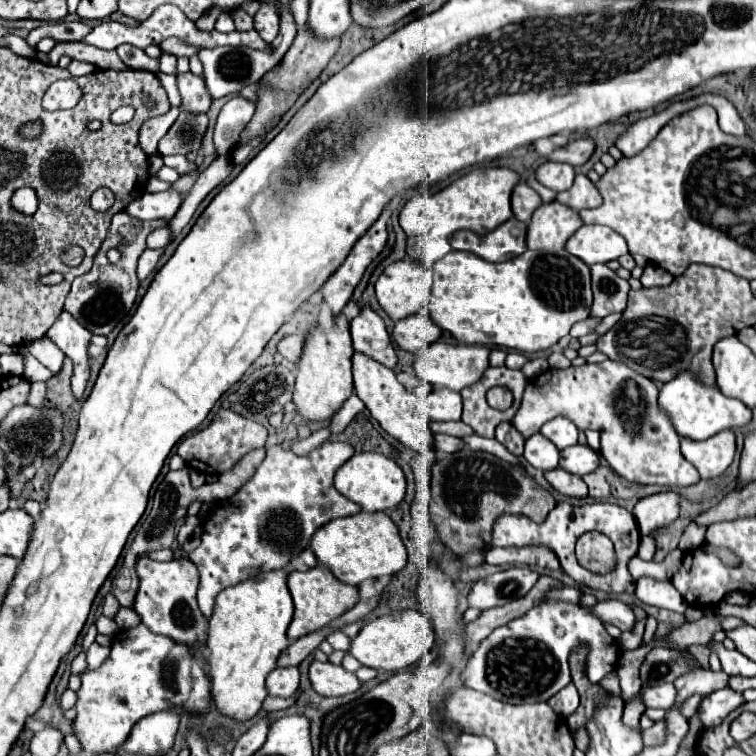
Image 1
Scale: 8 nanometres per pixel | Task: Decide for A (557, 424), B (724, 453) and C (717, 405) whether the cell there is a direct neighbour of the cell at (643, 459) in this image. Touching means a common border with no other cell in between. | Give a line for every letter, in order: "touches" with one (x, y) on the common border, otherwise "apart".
A: touches (558, 416)
B: touches (687, 459)
C: touches (667, 414)

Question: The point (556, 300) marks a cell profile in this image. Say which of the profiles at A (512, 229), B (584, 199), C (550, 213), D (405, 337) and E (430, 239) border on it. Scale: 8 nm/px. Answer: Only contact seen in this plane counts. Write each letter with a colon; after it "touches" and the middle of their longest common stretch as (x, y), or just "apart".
A: touches (490, 260)
B: apart
C: touches (546, 250)
D: touches (436, 323)
E: touches (441, 257)

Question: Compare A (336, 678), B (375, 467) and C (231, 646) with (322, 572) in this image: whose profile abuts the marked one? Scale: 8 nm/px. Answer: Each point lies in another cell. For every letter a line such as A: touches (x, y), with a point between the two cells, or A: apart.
A: apart
B: apart
C: touches (293, 606)

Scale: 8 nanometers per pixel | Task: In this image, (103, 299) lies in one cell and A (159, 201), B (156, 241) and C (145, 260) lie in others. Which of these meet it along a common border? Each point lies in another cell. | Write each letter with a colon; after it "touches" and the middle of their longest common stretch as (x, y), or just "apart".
A: touches (129, 215)
B: touches (146, 238)
C: touches (135, 263)

